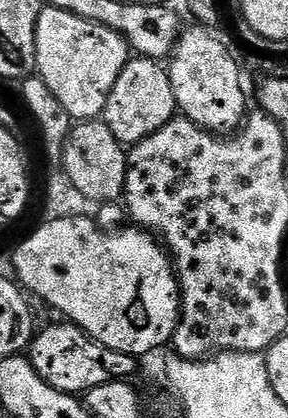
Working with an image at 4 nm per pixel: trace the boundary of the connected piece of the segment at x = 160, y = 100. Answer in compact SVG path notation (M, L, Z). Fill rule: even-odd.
M130 57L129 63L119 72L119 80L115 80L115 88L111 88L111 96L107 96L103 120L115 140L119 140L126 148L151 136L159 128L163 128L178 113L175 92L171 92L169 71L158 59Z

